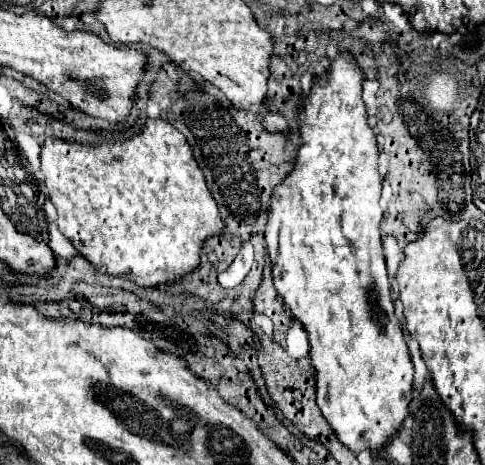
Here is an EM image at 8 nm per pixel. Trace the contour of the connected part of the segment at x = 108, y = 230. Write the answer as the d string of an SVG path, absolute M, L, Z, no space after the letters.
M147 118L145 124L129 138L119 138L119 140L103 140L103 142L95 142L95 144L81 144L81 142L69 142L69 140L61 140L61 138L47 138L41 146L41 172L45 176L45 186L47 186L47 194L57 210L57 228L69 238L69 242L77 248L77 252L81 256L85 256L91 264L95 264L95 268L99 272L107 272L107 274L115 274L115 276L123 276L129 278L133 282L137 282L139 286L163 286L163 284L171 284L175 282L179 276L191 272L193 268L197 268L199 264L199 252L203 248L203 242L211 236L217 236L223 228L219 210L215 200L211 198L207 186L205 186L205 178L201 168L197 166L193 152L189 148L189 144L185 142L185 136L175 130L167 120L161 118Z

